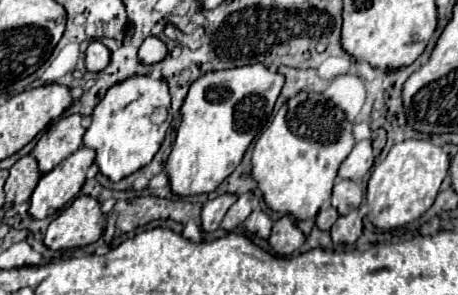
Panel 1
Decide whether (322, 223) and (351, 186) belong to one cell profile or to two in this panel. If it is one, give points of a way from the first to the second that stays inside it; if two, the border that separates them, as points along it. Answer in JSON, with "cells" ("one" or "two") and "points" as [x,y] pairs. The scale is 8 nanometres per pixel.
{"cells":"two","points":[[331,201],[332,206],[335,207],[335,209],[337,209],[340,216]]}

